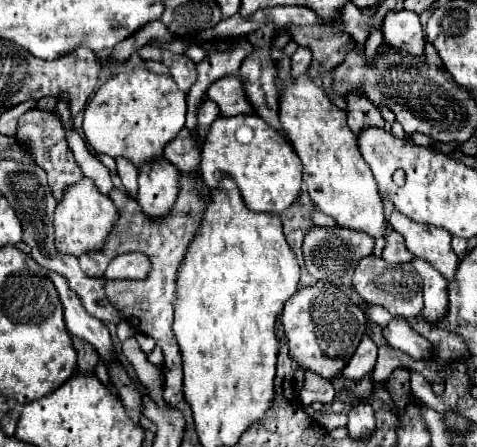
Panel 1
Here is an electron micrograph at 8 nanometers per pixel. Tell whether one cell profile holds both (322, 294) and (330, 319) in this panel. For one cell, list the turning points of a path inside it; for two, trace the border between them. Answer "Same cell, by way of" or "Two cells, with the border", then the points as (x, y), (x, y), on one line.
Same cell, by way of (318, 308)

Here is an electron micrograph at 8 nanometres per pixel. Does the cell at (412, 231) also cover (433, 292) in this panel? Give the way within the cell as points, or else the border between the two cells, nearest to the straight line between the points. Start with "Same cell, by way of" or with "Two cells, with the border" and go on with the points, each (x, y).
Two cells, with the border (415, 257), (423, 258), (430, 264), (433, 264), (434, 268), (437, 268), (438, 272), (441, 272), (442, 276), (445, 276), (446, 280), (449, 281)

